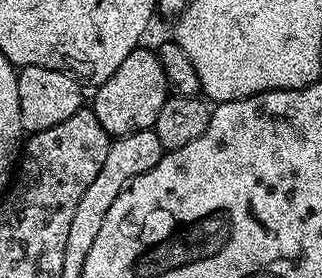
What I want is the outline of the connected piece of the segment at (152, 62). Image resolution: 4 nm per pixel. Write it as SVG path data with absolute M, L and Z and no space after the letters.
M137 48L118 64L118 72L110 76L101 86L95 87L96 94L90 102L90 109L94 116L98 116L98 124L106 128L110 136L119 136L138 132L139 130L151 130L158 120L158 112L162 112L162 104L168 97L168 81L166 72L162 72L159 53L155 49L144 50Z

